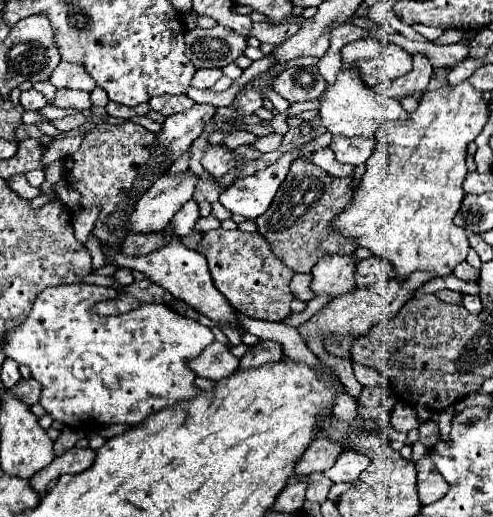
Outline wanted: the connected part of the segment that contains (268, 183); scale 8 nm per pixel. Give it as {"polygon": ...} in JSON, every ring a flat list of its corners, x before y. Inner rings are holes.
{"polygon":[[300,149,282,155,274,165,258,171,256,175,236,179,226,191,220,195,220,203,236,215,244,215,246,219,256,219,266,213,278,187,288,175,290,163,300,157]]}

